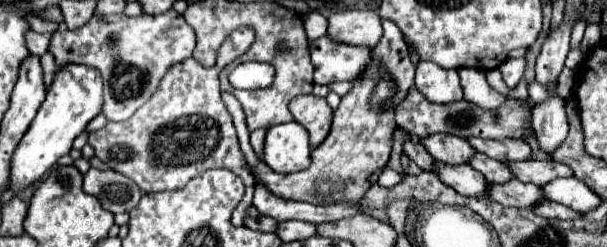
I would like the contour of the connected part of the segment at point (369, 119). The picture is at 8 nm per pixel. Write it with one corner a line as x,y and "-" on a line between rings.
352,83
352,91
342,97
340,107
334,111
334,123
328,137
312,151
312,163
306,171
298,173
276,173
266,163
258,161
256,153
250,147
250,131
246,125
246,117
242,111
242,105
232,93
222,93
222,101
226,103
234,127
238,131
240,147
248,159
248,167
252,173
258,175
258,179
278,197
292,199
292,201
306,201
312,205
330,205
330,203
346,203
354,201
358,203
362,195
370,189
368,177
372,171
386,167
390,157
390,141
392,131
396,129
394,123
394,111
388,111
384,115
378,115
378,109
370,111
368,99
370,99
370,87
372,83

